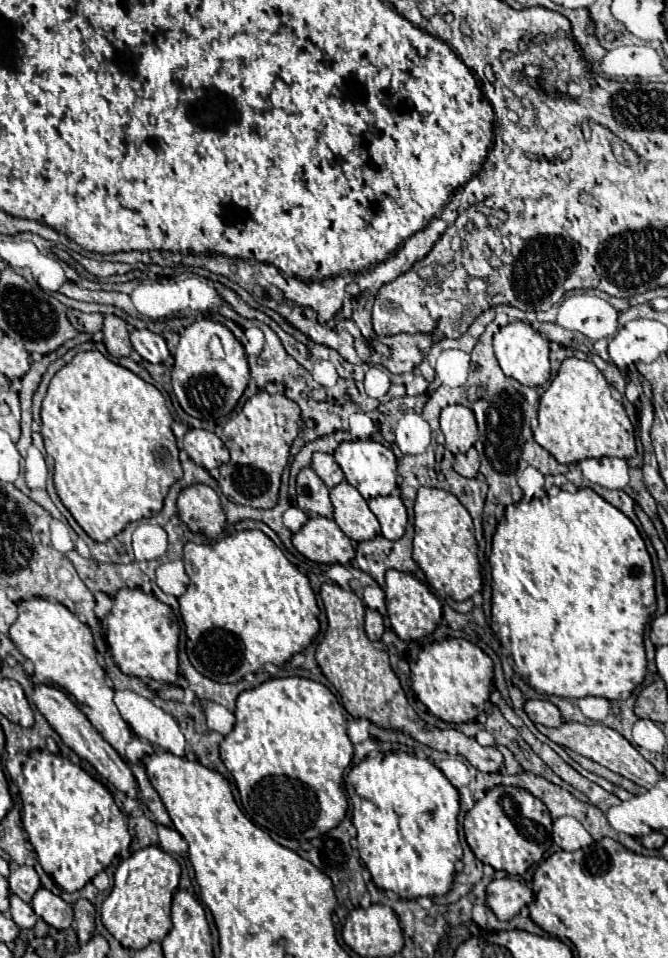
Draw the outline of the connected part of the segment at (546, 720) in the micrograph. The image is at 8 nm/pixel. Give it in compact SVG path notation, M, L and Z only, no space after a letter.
M526 700L524 712L528 714L528 718L534 724L544 724L544 726L550 726L550 728L562 724L560 710L548 700Z

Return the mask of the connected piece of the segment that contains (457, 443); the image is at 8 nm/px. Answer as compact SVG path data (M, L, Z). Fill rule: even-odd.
M460 404L446 406L442 410L440 428L442 428L444 438L446 438L446 448L452 454L468 452L468 448L472 448L472 444L478 438L474 412L466 406L460 406Z

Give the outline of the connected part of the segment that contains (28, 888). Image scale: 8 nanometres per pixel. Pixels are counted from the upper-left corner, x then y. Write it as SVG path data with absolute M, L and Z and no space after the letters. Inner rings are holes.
M20 866L10 874L10 890L24 902L30 902L34 892L40 888L40 878L32 866Z

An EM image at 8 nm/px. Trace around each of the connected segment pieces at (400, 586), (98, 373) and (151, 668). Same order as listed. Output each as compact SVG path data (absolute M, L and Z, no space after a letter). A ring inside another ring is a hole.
M400 570L386 572L386 604L388 604L388 618L392 622L392 630L402 640L416 640L426 634L432 634L442 620L442 604L430 592L426 584L416 580L412 574Z
M90 350L90 352L78 352L72 362L68 362L66 366L62 366L50 386L48 386L48 392L44 396L44 402L42 402L42 438L44 438L44 446L46 446L46 452L48 456L54 458L54 488L62 500L62 504L70 510L70 514L76 518L76 522L80 524L80 528L96 542L106 542L106 540L112 540L116 534L120 534L130 522L136 522L140 518L150 518L154 514L158 514L162 510L162 504L164 504L164 496L168 494L170 486L182 478L182 466L180 466L180 460L178 460L178 446L176 446L176 438L172 434L172 414L166 406L166 400L162 396L162 392L144 382L140 376L136 376L134 372L130 372L128 368L120 366L120 364L114 364L112 360L108 360L106 356L102 356L98 350Z
M122 588L114 596L114 608L100 620L106 644L114 664L128 676L152 678L164 684L174 684L178 678L178 618L172 608L160 602L154 594L144 594L138 588Z

